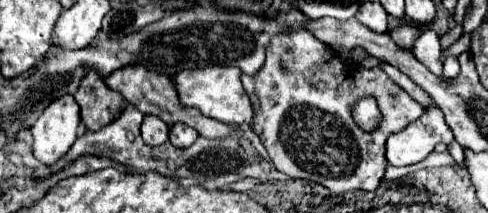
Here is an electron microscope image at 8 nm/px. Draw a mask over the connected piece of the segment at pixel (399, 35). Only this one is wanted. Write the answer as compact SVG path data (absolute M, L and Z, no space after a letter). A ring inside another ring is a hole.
M402 24L402 26L398 26L390 36L392 36L392 40L394 40L394 42L402 42L402 48L410 50L410 48L412 48L412 44L414 44L414 40L418 38L418 34L420 34L420 30L418 30L418 28L408 26L408 24Z

